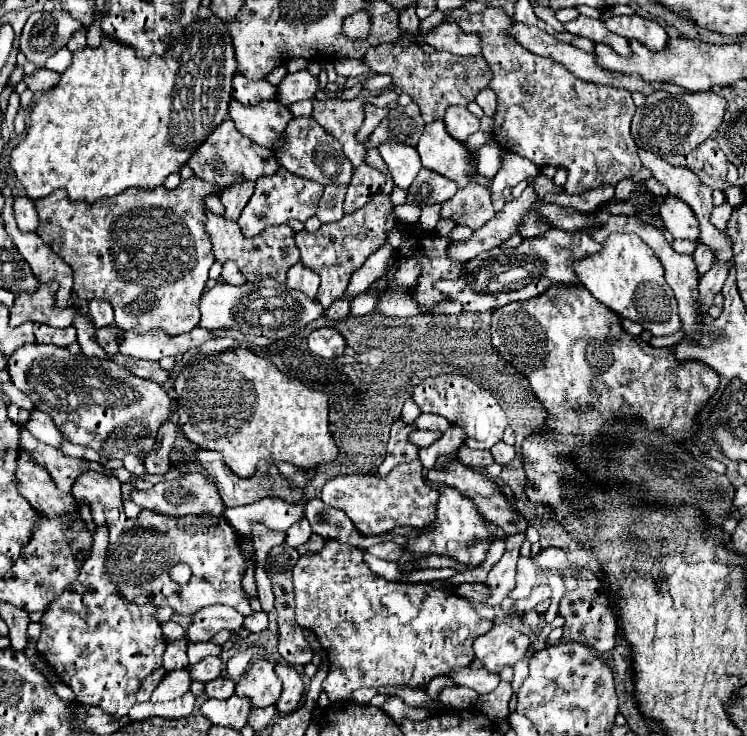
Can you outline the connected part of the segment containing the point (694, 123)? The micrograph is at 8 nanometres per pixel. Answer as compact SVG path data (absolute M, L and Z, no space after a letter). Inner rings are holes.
M658 90L646 98L646 104L636 110L632 118L632 138L640 148L652 150L660 158L670 154L688 154L706 142L724 122L728 102L714 92L684 92L672 96Z

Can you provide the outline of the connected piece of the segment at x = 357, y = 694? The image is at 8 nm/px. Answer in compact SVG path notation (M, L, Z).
M360 688L352 694L352 700L359 704L369 704L376 694L377 690L375 688Z

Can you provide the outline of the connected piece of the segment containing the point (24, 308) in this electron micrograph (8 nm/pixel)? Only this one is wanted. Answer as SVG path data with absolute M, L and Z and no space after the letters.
M40 282L34 292L20 292L10 308L10 324L20 326L24 322L40 322L52 328L74 326L78 316L76 306L58 308L56 306L58 282Z

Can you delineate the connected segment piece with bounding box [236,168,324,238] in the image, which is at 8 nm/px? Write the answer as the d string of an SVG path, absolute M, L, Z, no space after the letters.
M280 168L276 174L256 180L256 190L236 222L246 238L258 236L268 226L288 224L288 220L306 222L308 218L312 218L316 214L316 206L318 206L322 192L324 192L324 186L320 186L318 182L312 182L306 178L296 178L296 176L288 174L288 170Z

